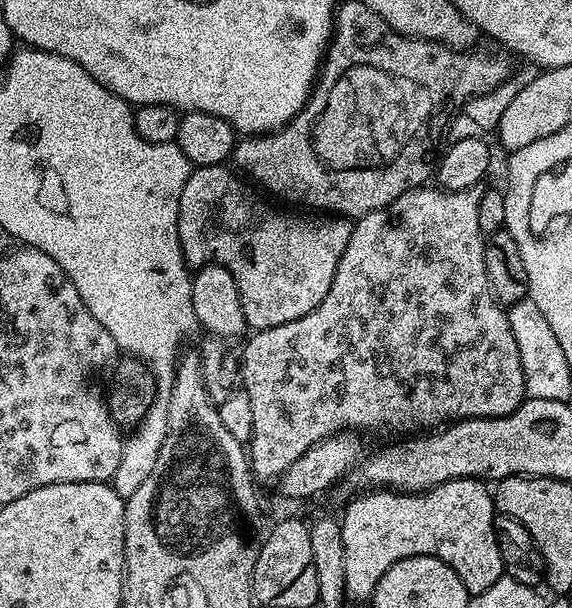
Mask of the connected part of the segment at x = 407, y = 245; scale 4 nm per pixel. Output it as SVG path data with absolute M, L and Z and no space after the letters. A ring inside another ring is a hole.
M424 184L416 189L406 190L404 194L397 196L397 200L393 200L393 204L369 212L352 225L349 244L345 244L345 252L341 256L341 264L337 264L333 284L325 300L321 300L321 304L313 312L301 316L301 320L289 320L289 324L281 324L277 328L254 331L250 335L252 338L246 339L247 347L241 350L241 388L249 396L253 407L253 436L249 443L249 461L251 473L256 479L278 479L279 475L285 472L285 468L289 468L289 464L297 460L297 456L301 456L331 434L364 432L363 430L388 430L391 434L403 434L406 430L427 432L452 420L504 418L525 401L525 376L517 342L510 330L507 310L495 299L489 276L485 272L485 236L481 232L481 224L477 224L477 204L481 204L483 190L430 190L429 187L430 185Z

